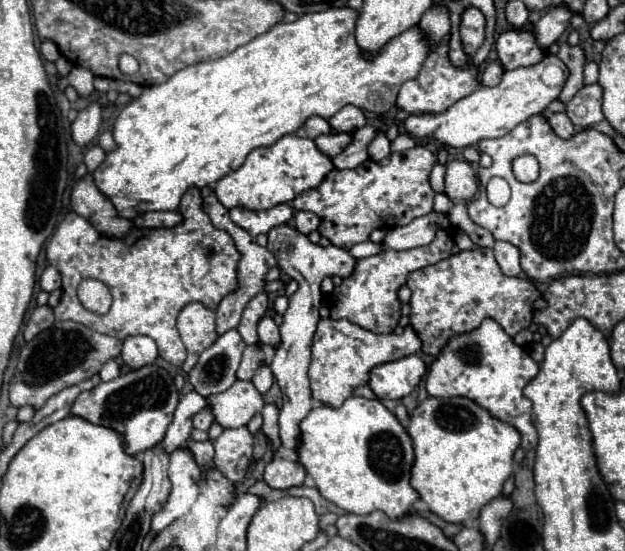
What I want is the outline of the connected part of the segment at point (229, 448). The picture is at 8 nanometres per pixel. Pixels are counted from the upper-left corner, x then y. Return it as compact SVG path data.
M248 427L224 429L224 433L214 441L216 469L232 483L242 481L250 467L252 441L254 437L248 431Z

